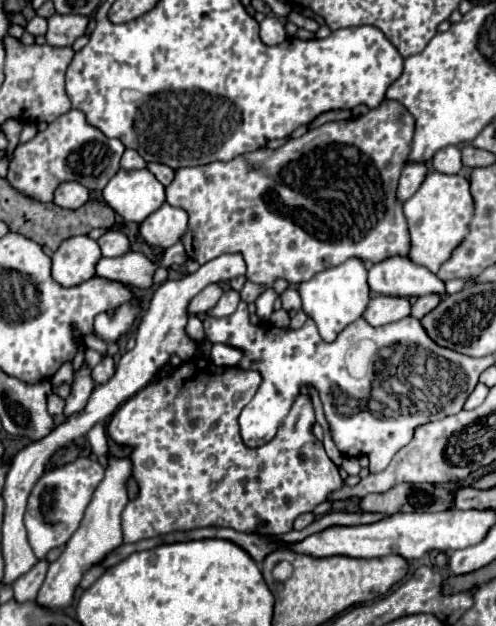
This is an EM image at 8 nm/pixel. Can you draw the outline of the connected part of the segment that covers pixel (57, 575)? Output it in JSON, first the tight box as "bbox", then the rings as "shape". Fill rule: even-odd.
{"bbox":[35,458,131,610],"shape":[[[109,458],[107,470],[105,470],[105,478],[99,484],[99,488],[93,494],[91,504],[87,506],[87,516],[81,524],[81,528],[75,532],[75,536],[71,536],[71,540],[67,542],[65,550],[61,552],[61,556],[49,566],[45,582],[35,598],[35,602],[41,608],[47,610],[63,610],[67,606],[71,606],[73,602],[73,594],[83,578],[83,574],[101,564],[105,560],[107,554],[111,554],[115,548],[119,548],[123,544],[123,536],[121,536],[121,512],[127,504],[127,492],[125,492],[125,482],[131,474],[131,462],[129,458]]]}

